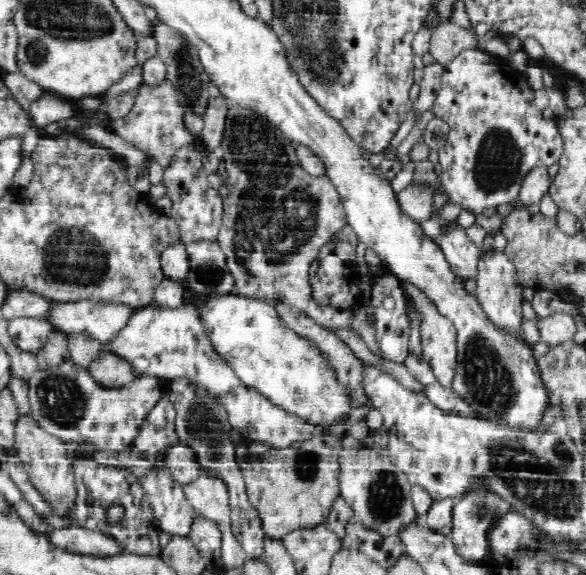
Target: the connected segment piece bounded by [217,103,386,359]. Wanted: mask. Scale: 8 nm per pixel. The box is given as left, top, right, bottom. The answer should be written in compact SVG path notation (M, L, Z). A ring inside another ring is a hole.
M235 103L228 106L225 140L222 146L222 162L227 170L224 177L229 191L223 199L224 220L217 242L225 255L227 273L233 279L233 288L238 290L238 295L268 301L273 307L296 307L330 330L352 330L362 338L370 352L386 359L380 349L375 325L370 325L368 321L370 311L366 305L360 301L352 302L348 306L324 304L319 302L315 297L316 292L312 289L310 264L318 256L322 246L331 238L335 239L344 226L350 225L343 199L329 176L326 173L310 174L304 170L294 152L292 141L278 130L278 127L255 110L238 108Z

